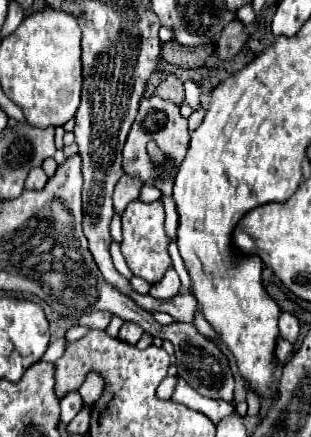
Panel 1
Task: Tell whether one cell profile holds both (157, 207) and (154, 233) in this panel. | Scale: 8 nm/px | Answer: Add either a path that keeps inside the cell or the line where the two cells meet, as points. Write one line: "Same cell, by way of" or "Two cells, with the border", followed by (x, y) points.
Same cell, by way of (157, 221)

